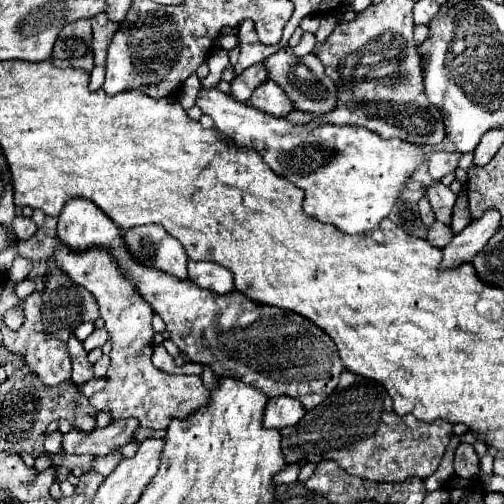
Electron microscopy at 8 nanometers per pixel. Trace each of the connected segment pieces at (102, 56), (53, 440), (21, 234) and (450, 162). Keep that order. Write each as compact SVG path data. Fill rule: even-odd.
M96 14L94 18L90 18L92 30L94 30L94 40L92 40L92 48L94 48L94 64L96 66L104 66L106 60L106 48L114 36L114 32L120 28L118 22L108 20L108 14Z
M52 432L52 434L48 434L46 436L46 440L44 440L44 448L46 448L46 452L48 454L56 454L56 452L60 452L62 450L62 434L60 432Z
M16 216L16 218L14 218L14 222L12 222L12 228L14 228L14 232L16 232L16 236L18 236L18 238L30 238L30 236L32 236L32 232L34 232L38 226L32 222L32 218Z
M434 152L428 158L428 172L430 172L430 176L440 180L448 172L454 172L458 168L460 156L462 156L462 152Z

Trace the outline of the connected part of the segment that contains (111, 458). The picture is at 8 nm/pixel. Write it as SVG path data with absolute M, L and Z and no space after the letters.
M110 452L110 454L102 457L96 456L92 460L92 470L100 472L102 476L108 476L120 460L122 460L122 456L118 452Z

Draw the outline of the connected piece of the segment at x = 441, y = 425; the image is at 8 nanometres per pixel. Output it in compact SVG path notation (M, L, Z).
M344 370L340 374L338 388L314 410L306 412L306 416L300 420L300 424L284 428L284 456L286 462L318 462L318 460L336 460L340 468L344 468L348 474L374 480L374 482L402 482L404 478L418 476L428 478L436 472L444 450L452 436L452 424L446 420L434 420L426 424L426 436L422 434L422 422L418 422L412 416L398 416L392 410L390 396L384 390L382 384L368 380L364 376L358 376L354 372Z

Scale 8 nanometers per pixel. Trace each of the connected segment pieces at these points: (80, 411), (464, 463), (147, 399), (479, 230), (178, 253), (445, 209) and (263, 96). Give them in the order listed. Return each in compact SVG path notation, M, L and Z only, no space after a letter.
M78 406L78 408L74 410L74 422L76 422L76 426L82 428L84 432L94 428L94 418L92 418L90 414L84 414L84 408L82 408L82 406Z
M460 442L456 448L456 460L454 460L454 472L462 478L472 478L478 474L478 456L474 448L466 442Z
M58 240L58 246L52 254L56 266L76 284L92 292L100 306L100 316L106 322L106 330L110 334L112 352L110 352L110 368L106 388L96 392L90 398L90 406L98 410L110 410L112 420L118 418L138 418L142 426L160 430L168 428L170 418L186 418L194 408L200 408L208 400L208 390L202 384L200 376L174 376L166 374L152 366L148 350L152 346L154 330L152 330L152 314L154 310L138 292L136 284L124 276L120 264L114 260L110 248L88 248L88 250L72 250L70 246Z
M490 208L478 220L472 220L444 248L444 260L442 260L444 264L442 264L442 268L472 262L476 252L480 252L488 244L488 240L500 230L500 218L502 218L500 212L496 208Z
M136 226L122 232L122 240L126 244L126 250L134 260L142 266L162 270L176 278L188 278L186 262L188 256L174 238L168 236L168 232L158 226Z
M438 182L434 186L428 186L426 198L430 198L430 206L432 206L434 214L436 214L436 220L442 222L442 224L450 224L454 202L456 202L456 194L448 186Z
M272 80L262 82L254 90L254 94L250 98L250 104L254 108L258 108L262 112L270 112L274 116L284 116L284 114L288 114L288 112L294 110L294 106L290 104L286 92L278 84L274 84Z

